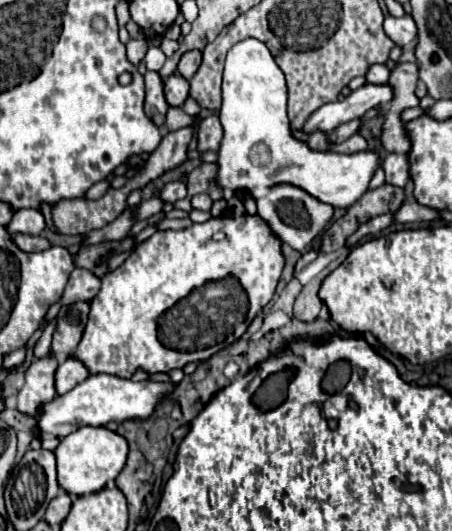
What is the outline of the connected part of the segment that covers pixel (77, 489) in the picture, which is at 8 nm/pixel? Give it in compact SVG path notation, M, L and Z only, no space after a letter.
M82 426L76 432L68 434L66 438L60 440L58 448L54 450L56 460L58 460L58 482L60 486L68 492L68 494L78 494L78 496L86 496L92 492L98 492L100 488L104 488L108 484L108 480L114 480L120 470L126 464L126 456L128 456L128 442L124 436L120 436L118 432L108 430L106 426Z

